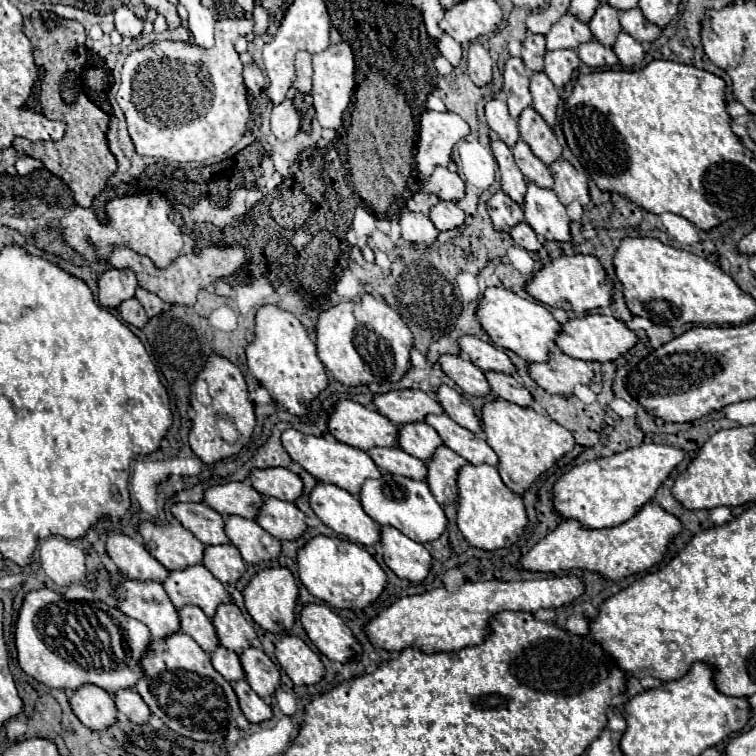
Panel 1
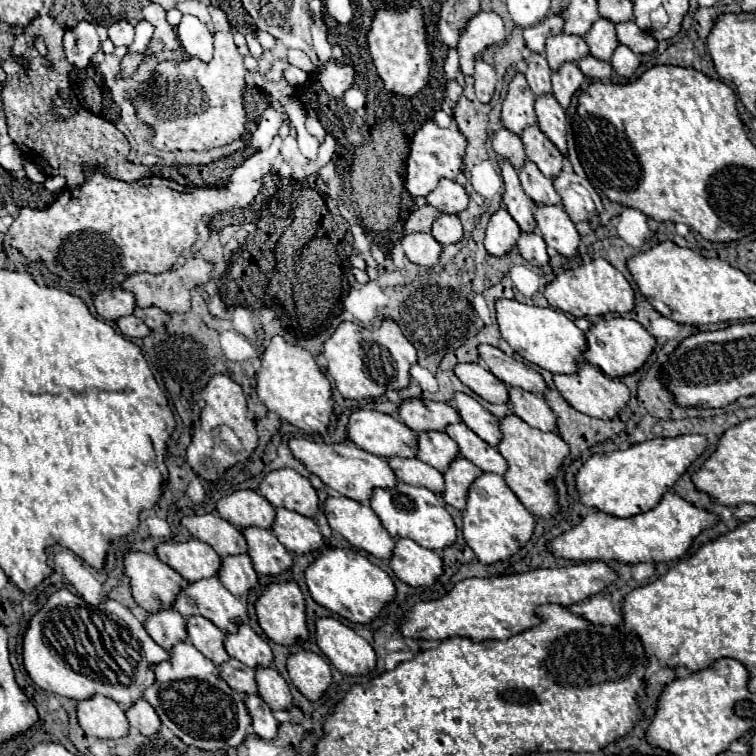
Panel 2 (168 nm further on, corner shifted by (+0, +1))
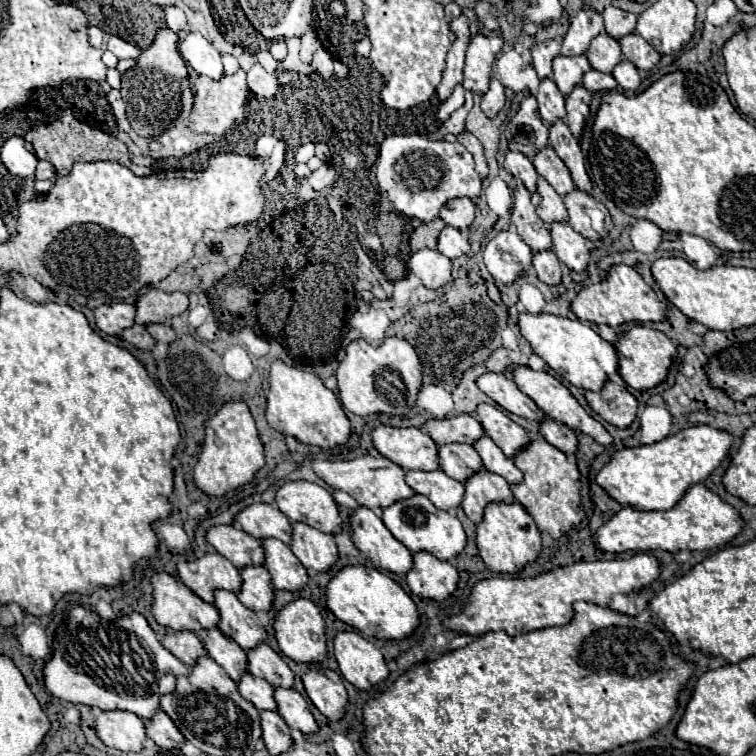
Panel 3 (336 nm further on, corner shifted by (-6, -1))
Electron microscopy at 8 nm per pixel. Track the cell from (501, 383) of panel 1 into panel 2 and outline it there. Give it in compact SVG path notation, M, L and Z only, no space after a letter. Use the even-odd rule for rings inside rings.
M512 388L510 404L514 406L514 414L520 416L532 428L538 428L542 432L556 432L556 416L544 402L544 398L522 388Z

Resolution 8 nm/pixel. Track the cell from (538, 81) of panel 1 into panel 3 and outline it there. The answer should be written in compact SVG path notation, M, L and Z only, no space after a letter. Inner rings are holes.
M556 120L550 126L550 140L548 144L556 150L556 154L564 160L564 164L568 166L568 170L572 172L572 180L580 190L592 192L592 184L590 178L586 174L584 168L584 158L582 158L582 150L578 146L578 140L572 136L572 132L568 130L568 124L564 120Z

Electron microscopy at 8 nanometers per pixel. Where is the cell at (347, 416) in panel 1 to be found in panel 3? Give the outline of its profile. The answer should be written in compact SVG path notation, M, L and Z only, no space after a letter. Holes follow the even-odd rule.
M376 426L370 432L374 448L404 470L436 470L438 446L420 428Z

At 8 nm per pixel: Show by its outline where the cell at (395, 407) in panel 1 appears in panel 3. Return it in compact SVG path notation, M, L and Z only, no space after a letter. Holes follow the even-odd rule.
M458 414L452 418L430 418L424 424L424 430L430 438L440 446L446 442L464 442L474 444L480 436L484 436L482 424L470 414Z

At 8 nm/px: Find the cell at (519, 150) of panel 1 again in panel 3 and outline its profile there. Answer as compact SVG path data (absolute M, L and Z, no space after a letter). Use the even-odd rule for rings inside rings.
M538 178L536 190L532 194L532 204L536 206L538 216L546 224L552 224L558 220L568 220L568 212L562 202L562 196L544 178Z

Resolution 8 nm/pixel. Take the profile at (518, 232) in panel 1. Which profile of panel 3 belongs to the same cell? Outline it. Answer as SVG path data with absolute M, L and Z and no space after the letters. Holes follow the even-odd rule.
M552 250L534 252L532 264L534 264L536 274L542 282L546 282L546 284L558 284L560 282L562 270L560 270L560 262Z

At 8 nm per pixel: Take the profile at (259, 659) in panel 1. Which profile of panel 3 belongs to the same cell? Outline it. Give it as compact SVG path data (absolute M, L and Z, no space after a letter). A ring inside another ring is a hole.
M276 686L274 698L276 698L276 704L278 704L278 714L284 718L284 722L290 728L296 728L304 734L318 730L318 724L316 724L312 712L308 710L308 704L306 704L306 700L302 698L300 692L296 692L294 688Z

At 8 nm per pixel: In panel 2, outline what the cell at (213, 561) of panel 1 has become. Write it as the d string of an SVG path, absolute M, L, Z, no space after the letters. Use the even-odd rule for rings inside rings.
M248 554L222 558L222 568L218 572L218 578L234 596L242 596L258 584L258 574Z

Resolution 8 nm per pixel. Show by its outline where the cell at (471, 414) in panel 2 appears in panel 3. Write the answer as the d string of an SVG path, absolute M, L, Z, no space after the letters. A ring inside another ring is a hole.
M478 404L476 418L480 420L486 436L490 436L508 458L512 458L522 446L526 446L530 442L526 430L522 426L512 422L502 410L498 410L490 404Z

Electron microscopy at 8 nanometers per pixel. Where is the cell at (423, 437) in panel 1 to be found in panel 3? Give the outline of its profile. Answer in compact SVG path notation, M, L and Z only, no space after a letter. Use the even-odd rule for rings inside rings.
M442 444L438 448L438 460L440 470L458 482L464 482L474 470L482 470L482 460L470 444Z

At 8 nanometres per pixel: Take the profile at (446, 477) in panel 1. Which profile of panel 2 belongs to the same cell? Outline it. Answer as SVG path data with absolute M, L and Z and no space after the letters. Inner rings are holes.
M458 456L450 464L450 468L444 472L444 480L446 480L446 492L442 494L444 502L462 512L466 508L468 488L472 486L472 482L478 476L482 476L482 470L478 466L474 466L470 460Z

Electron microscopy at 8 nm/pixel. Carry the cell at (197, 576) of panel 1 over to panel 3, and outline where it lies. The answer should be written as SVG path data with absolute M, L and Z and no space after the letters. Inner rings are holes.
M216 590L214 592L214 608L220 614L218 628L236 640L236 644L244 650L252 650L266 638L266 630L260 624L254 610L246 608L238 596L230 590Z

